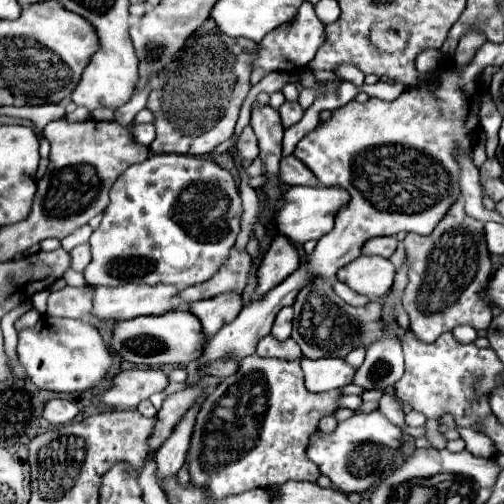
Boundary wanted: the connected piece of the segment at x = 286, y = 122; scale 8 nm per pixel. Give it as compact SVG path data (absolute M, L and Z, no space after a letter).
M285 102L285 104L279 108L279 114L281 114L283 126L285 126L285 128L289 128L289 126L293 126L295 122L299 122L299 120L301 120L303 110L301 110L301 106L299 106L297 102Z

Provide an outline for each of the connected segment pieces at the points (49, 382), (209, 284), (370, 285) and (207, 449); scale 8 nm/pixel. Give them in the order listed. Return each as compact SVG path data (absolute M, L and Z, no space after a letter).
M41 316L35 326L19 330L17 354L29 380L35 386L65 394L93 390L101 384L101 380L105 380L113 364L113 356L99 330L85 320L73 318Z
M233 246L229 252L229 258L221 264L221 268L217 270L213 278L195 286L187 286L179 290L177 296L183 302L191 304L201 298L211 298L211 296L217 296L221 292L231 292L231 290L241 294L245 290L249 270L251 270L251 256L245 250L239 250L237 246Z
M359 256L337 272L337 278L367 298L387 296L391 290L395 268L387 258Z
M257 354L239 360L239 370L223 378L221 384L207 396L201 414L197 416L193 442L199 440L199 450L187 454L189 474L193 484L203 484L213 498L225 498L231 494L241 494L251 488L269 488L285 484L287 480L307 480L315 482L319 478L319 468L305 456L309 436L317 430L321 416L333 414L339 406L335 400L341 396L339 390L311 394L303 386L301 360L283 358L261 358Z

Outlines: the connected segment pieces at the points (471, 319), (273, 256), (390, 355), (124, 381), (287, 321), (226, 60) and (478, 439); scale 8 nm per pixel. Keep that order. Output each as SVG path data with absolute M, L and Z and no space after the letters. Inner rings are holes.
M457 200L429 236L419 236L409 232L403 242L409 266L407 274L409 282L403 290L403 308L409 314L411 330L417 334L417 338L423 342L435 342L443 332L451 332L459 324L469 324L475 330L487 330L493 316L491 316L491 304L483 298L483 290L489 284L493 264L485 242L485 224L467 216L461 200Z
M277 234L265 252L263 264L257 272L257 290L253 294L253 300L261 298L265 292L269 292L273 286L281 284L291 272L295 272L301 264L301 254L297 246L283 234Z
M397 338L377 340L367 348L363 366L355 372L353 384L363 390L387 390L403 376L403 352Z
M133 368L115 376L113 386L101 396L101 402L115 410L137 408L141 400L147 400L151 394L161 392L169 386L167 372L161 368Z
M281 308L275 318L271 334L277 340L287 340L291 336L291 320L293 320L293 308Z
M207 18L175 58L157 72L157 88L151 90L147 110L153 112L157 138L149 146L155 154L205 156L221 142L233 136L241 104L251 90L251 64L257 58L257 42L247 38L229 38ZM227 88L227 90L209 90Z
M461 428L459 434L467 442L467 448L465 450L469 450L473 456L483 456L483 458L497 456L497 450L493 448L493 442L485 434L475 432L471 428Z

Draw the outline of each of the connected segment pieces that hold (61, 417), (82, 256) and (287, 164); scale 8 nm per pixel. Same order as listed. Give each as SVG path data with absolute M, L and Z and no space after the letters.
M55 398L55 400L49 400L45 404L45 410L43 410L43 418L49 420L53 426L63 426L63 424L69 424L75 416L77 416L77 406L69 400L61 400L61 398Z
M81 244L81 246L75 246L71 252L71 266L77 270L77 272L83 272L85 266L89 264L91 260L91 252L89 252L89 244Z
M285 156L281 160L281 174L279 174L283 184L303 184L303 186L315 186L317 178L313 176L313 172L309 172L309 168L305 164L301 164L301 160L297 160L295 156Z

